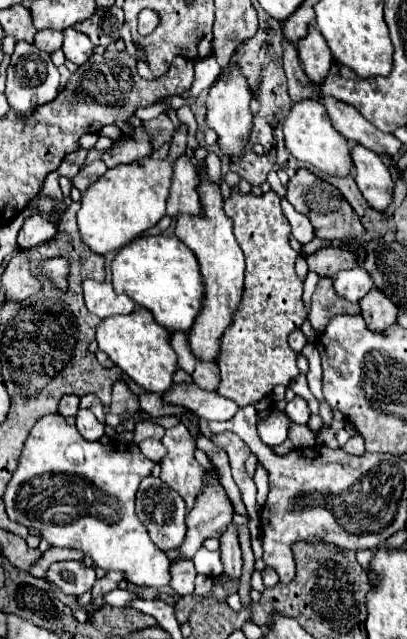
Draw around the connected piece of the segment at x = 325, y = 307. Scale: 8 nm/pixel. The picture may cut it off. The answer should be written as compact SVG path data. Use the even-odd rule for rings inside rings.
M320 278L316 292L312 294L312 308L308 314L308 320L312 328L322 334L328 320L336 314L360 314L360 304L350 304L348 300L342 300L334 292L334 280L332 278Z

